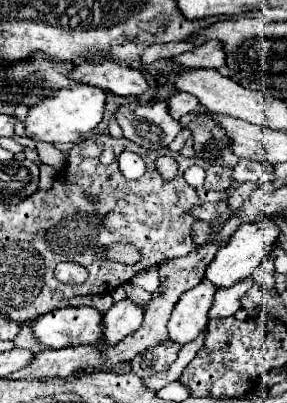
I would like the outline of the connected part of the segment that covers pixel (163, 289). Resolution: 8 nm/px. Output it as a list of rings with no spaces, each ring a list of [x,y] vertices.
[[[206,242],[202,246],[196,246],[188,256],[182,256],[182,258],[176,258],[176,260],[168,260],[168,262],[162,262],[160,264],[160,286],[158,290],[152,294],[152,300],[148,302],[146,306],[146,312],[144,312],[144,322],[142,326],[128,334],[122,342],[118,342],[116,346],[104,346],[100,344],[100,352],[104,354],[104,362],[108,362],[108,366],[114,366],[116,362],[130,362],[136,354],[144,352],[146,348],[152,348],[164,340],[168,340],[168,330],[166,330],[166,322],[172,314],[172,308],[176,306],[178,298],[182,292],[190,290],[196,286],[196,282],[200,282],[204,278],[204,270],[208,268],[208,264],[214,260],[216,252],[222,248],[222,242]]]

